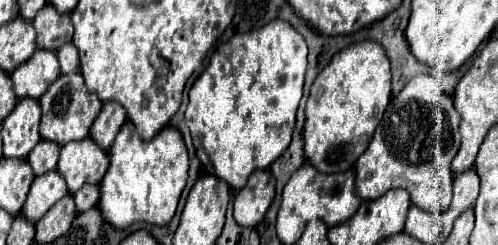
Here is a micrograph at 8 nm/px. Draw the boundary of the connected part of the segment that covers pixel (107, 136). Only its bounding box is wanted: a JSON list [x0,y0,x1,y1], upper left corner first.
[91,102,127,150]

